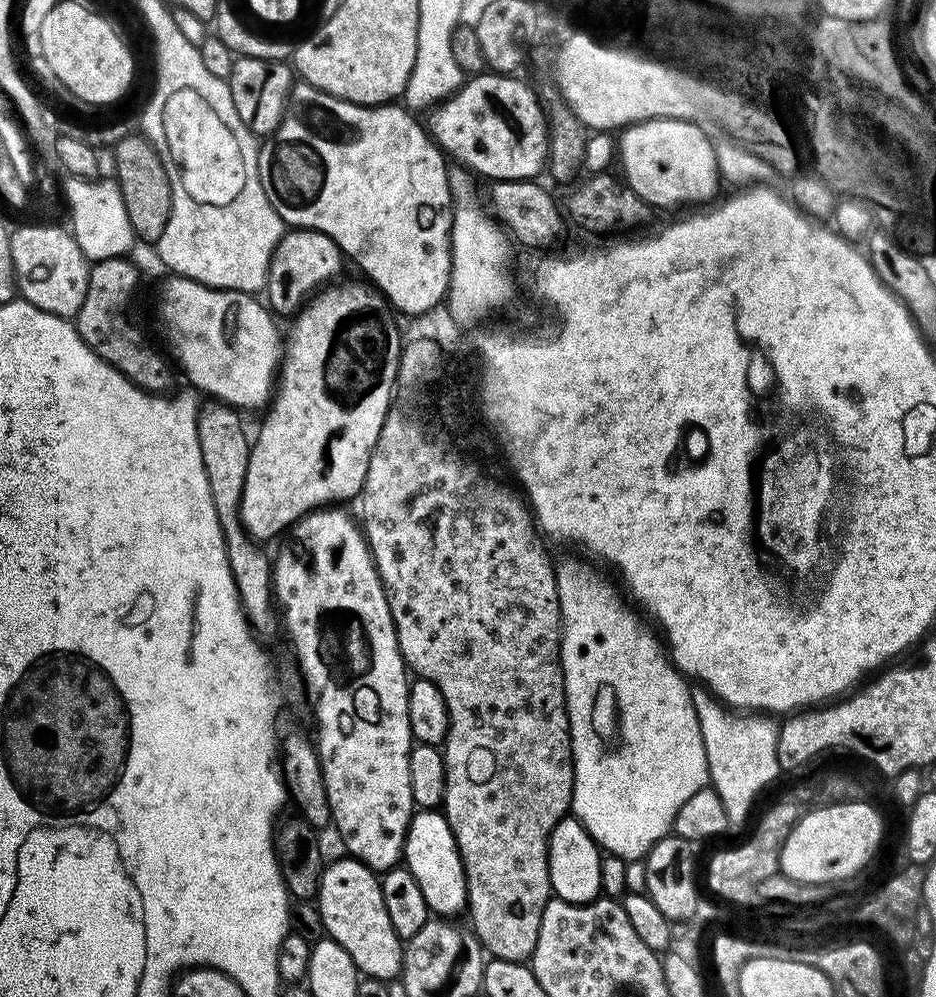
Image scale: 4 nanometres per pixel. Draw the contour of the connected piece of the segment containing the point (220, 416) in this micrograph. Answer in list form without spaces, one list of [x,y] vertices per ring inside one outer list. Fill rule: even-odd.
[[[212,402],[209,408],[201,407],[196,417],[196,429],[202,450],[202,467],[208,475],[214,510],[218,510],[221,524],[227,533],[241,531],[240,499],[246,482],[250,440],[244,437],[241,413],[223,403]]]

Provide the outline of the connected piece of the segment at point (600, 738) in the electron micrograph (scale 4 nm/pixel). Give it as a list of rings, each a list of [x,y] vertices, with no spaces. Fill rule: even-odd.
[[[568,560],[565,564],[557,563],[556,585],[558,586],[558,602],[560,603],[560,619],[562,635],[560,637],[560,662],[564,669],[564,693],[568,703],[568,729],[572,735],[572,765],[574,766],[574,782],[572,783],[571,815],[581,820],[584,828],[592,839],[600,845],[605,853],[621,856],[625,862],[633,862],[647,857],[652,847],[662,837],[673,831],[678,810],[682,810],[685,802],[696,791],[709,783],[706,750],[702,738],[700,723],[701,714],[696,713],[696,704],[692,701],[692,692],[688,689],[685,673],[674,663],[669,649],[656,637],[656,632],[648,624],[640,621],[640,616],[632,608],[624,605],[622,597],[616,593],[616,588],[608,580],[603,580],[592,568],[579,564],[576,560]]]

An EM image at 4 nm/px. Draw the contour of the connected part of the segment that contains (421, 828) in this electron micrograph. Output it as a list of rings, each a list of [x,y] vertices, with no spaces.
[[[420,810],[413,815],[402,860],[410,874],[418,878],[418,886],[422,886],[422,894],[426,894],[426,902],[433,913],[452,918],[455,912],[465,911],[468,883],[464,877],[460,851],[456,849],[456,835],[450,830],[443,811]]]

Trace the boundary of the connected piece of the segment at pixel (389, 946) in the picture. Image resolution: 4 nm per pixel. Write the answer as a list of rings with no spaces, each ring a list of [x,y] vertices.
[[[343,859],[333,864],[331,861],[320,879],[318,907],[327,939],[338,942],[350,954],[357,973],[374,980],[391,981],[391,976],[401,975],[404,949],[390,922],[390,914],[386,914],[377,873],[360,860]]]

